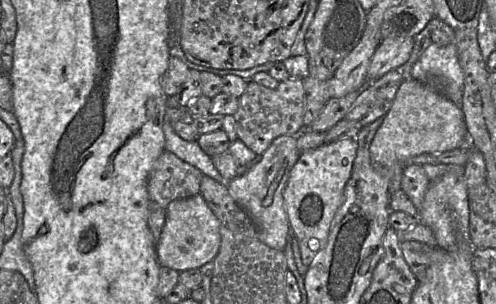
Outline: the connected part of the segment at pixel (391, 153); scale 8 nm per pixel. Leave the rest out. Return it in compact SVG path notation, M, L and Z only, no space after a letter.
M406 78L371 142L372 166L388 178L392 195L401 189L403 172L410 158L422 153L447 152L466 144L469 144L468 131L460 107L426 83Z

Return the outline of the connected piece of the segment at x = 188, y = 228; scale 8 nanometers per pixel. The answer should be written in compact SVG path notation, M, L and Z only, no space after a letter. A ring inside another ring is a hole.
M200 193L169 203L165 224L155 243L155 255L159 266L172 268L179 273L189 269L199 269L215 259L220 245L219 221Z

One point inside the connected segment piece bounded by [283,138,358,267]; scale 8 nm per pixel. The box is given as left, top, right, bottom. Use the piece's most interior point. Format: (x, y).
(315, 189)

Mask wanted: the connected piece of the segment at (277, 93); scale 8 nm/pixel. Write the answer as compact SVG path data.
M290 77L273 89L250 79L238 100L239 106L233 115L238 139L257 155L262 156L277 137L295 134L304 126L305 91L301 78Z

